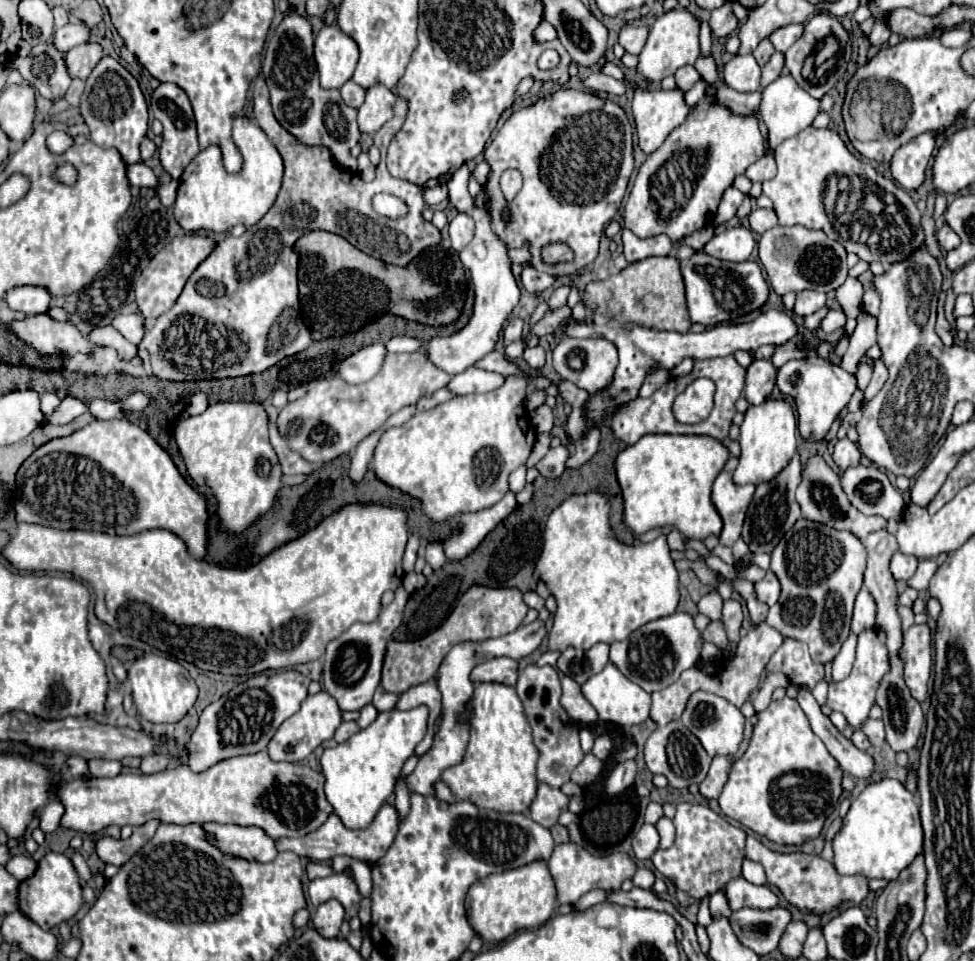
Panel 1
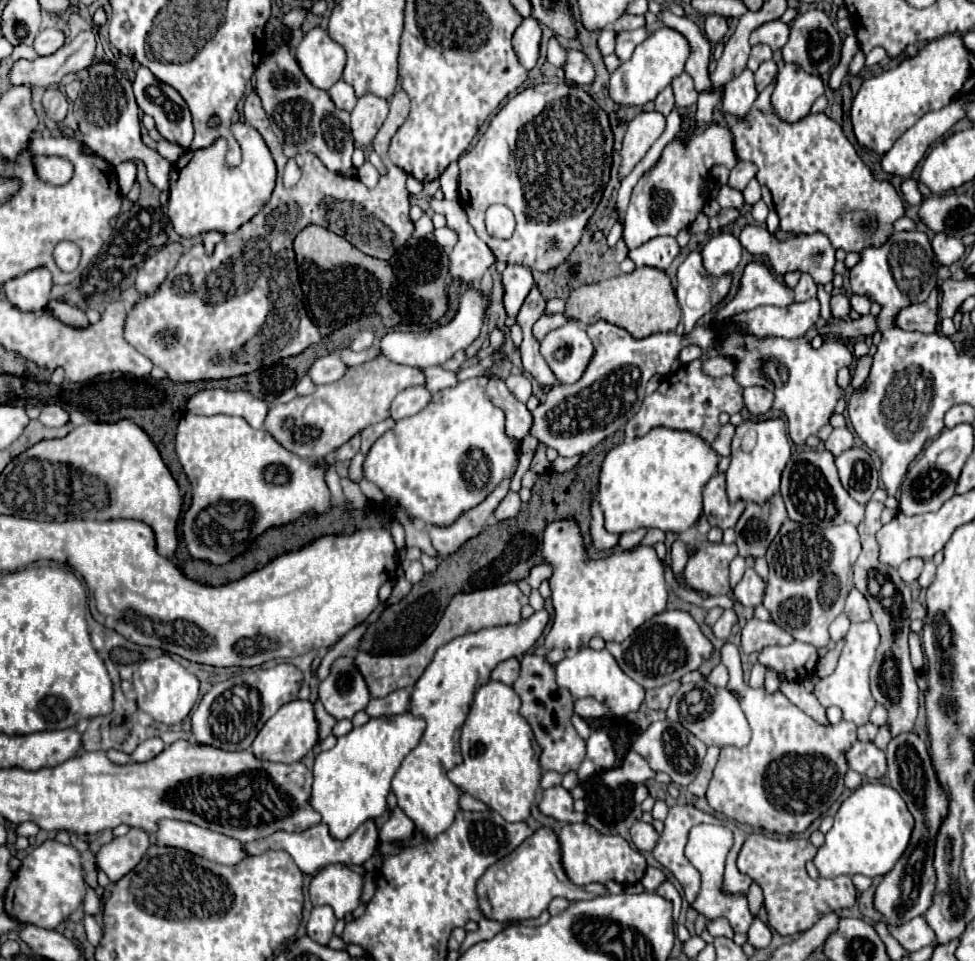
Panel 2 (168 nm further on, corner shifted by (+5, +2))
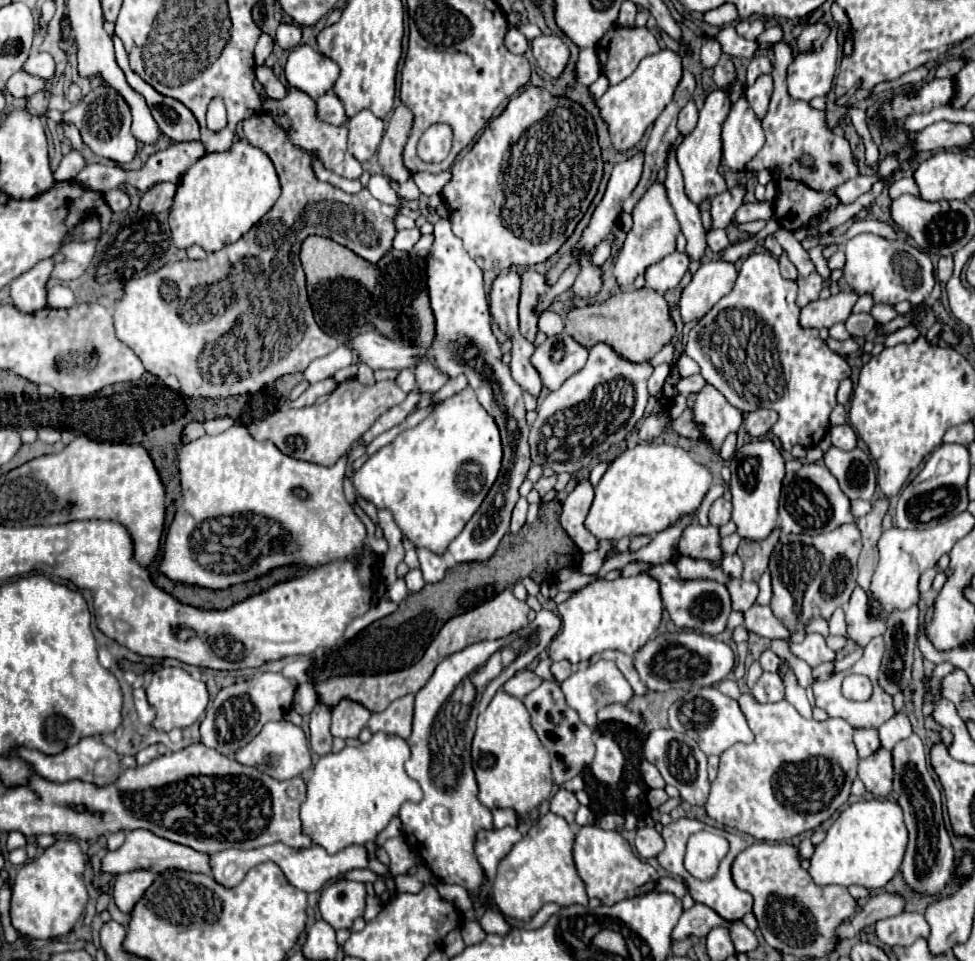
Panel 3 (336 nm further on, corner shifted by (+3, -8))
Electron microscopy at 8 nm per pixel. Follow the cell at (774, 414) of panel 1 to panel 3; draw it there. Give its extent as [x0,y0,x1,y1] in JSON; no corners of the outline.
[728,439,784,541]

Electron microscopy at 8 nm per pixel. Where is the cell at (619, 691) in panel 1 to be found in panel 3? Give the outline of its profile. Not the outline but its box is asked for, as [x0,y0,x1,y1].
[560,661,634,728]

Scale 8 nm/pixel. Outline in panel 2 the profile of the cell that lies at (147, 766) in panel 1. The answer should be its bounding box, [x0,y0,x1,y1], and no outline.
[130,737,164,763]

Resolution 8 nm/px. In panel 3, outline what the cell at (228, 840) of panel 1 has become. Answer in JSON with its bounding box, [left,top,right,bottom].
[102,831,208,875]

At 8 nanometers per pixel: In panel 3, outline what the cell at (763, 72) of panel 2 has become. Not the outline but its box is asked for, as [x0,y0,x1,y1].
[746,75,772,119]

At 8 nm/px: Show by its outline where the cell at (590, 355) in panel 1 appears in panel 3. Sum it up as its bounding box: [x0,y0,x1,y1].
[532,333,588,391]

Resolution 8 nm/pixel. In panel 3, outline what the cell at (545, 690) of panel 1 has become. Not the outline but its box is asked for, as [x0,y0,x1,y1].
[524,679,596,785]

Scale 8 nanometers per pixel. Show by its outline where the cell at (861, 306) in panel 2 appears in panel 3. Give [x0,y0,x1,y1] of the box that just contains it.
[870,303,898,325]

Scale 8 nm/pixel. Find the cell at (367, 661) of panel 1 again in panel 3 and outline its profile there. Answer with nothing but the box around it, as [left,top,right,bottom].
[332,701,370,739]

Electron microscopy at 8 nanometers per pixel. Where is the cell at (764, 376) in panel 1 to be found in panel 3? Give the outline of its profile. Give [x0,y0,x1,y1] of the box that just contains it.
[744,409,778,437]

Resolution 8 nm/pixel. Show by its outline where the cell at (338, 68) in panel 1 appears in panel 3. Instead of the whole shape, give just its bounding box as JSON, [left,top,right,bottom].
[284,45,340,99]

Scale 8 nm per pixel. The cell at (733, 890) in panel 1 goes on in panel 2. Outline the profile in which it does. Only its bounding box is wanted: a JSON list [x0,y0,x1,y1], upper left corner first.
[686,825,756,933]

